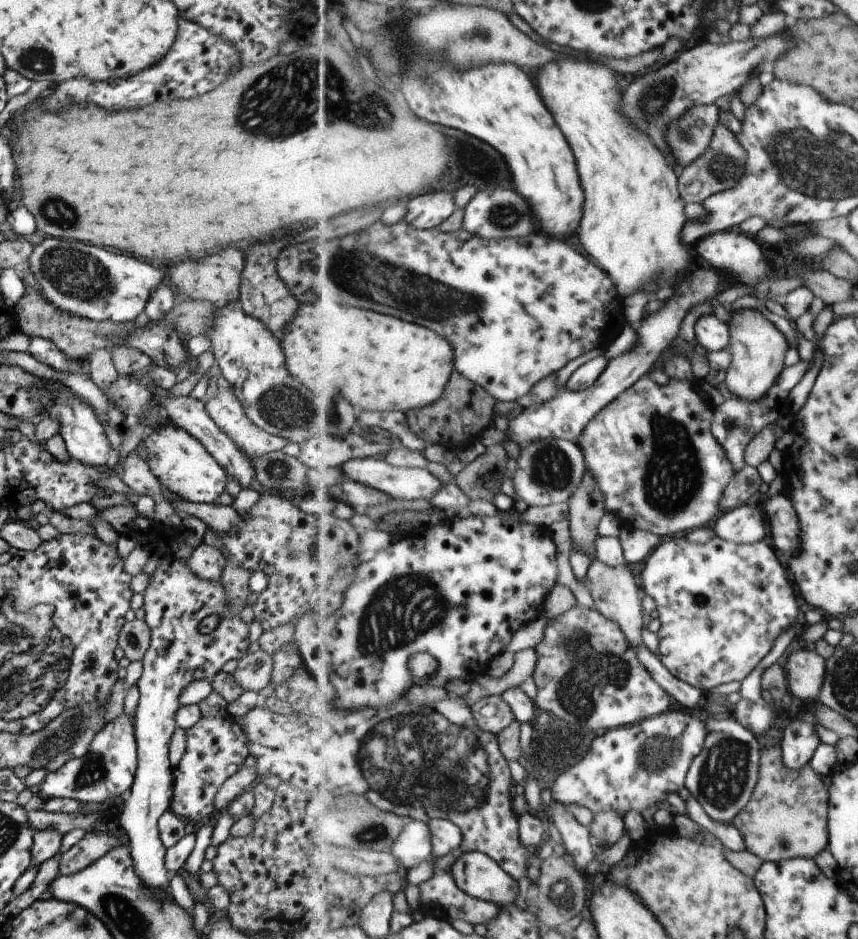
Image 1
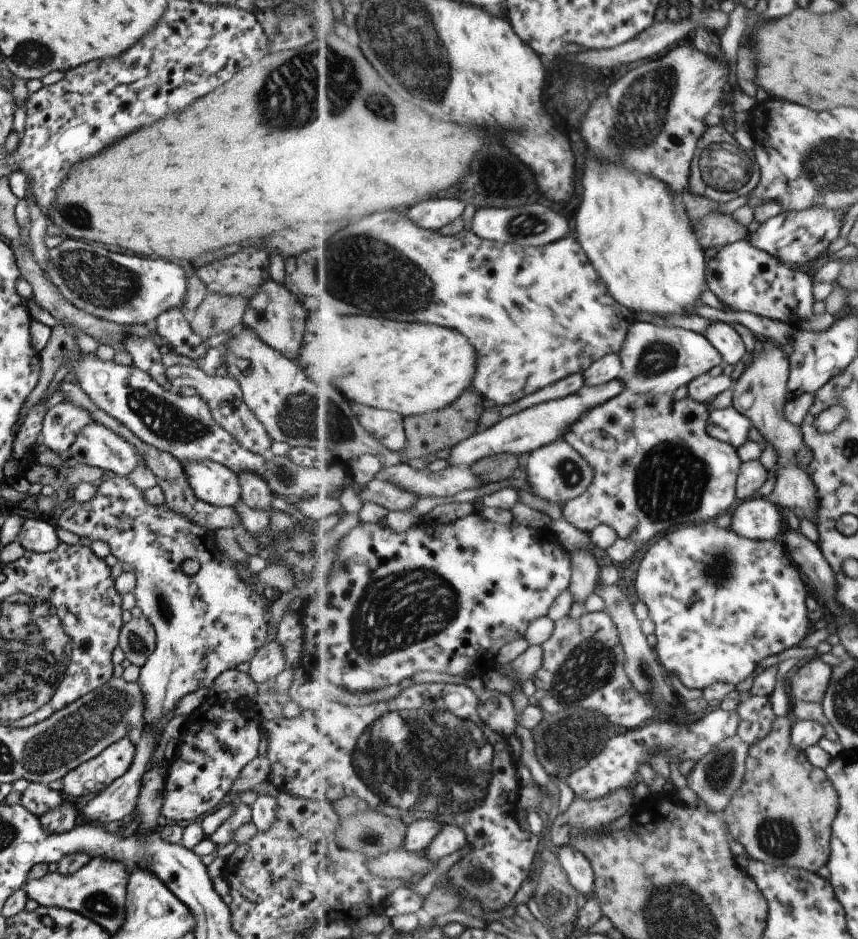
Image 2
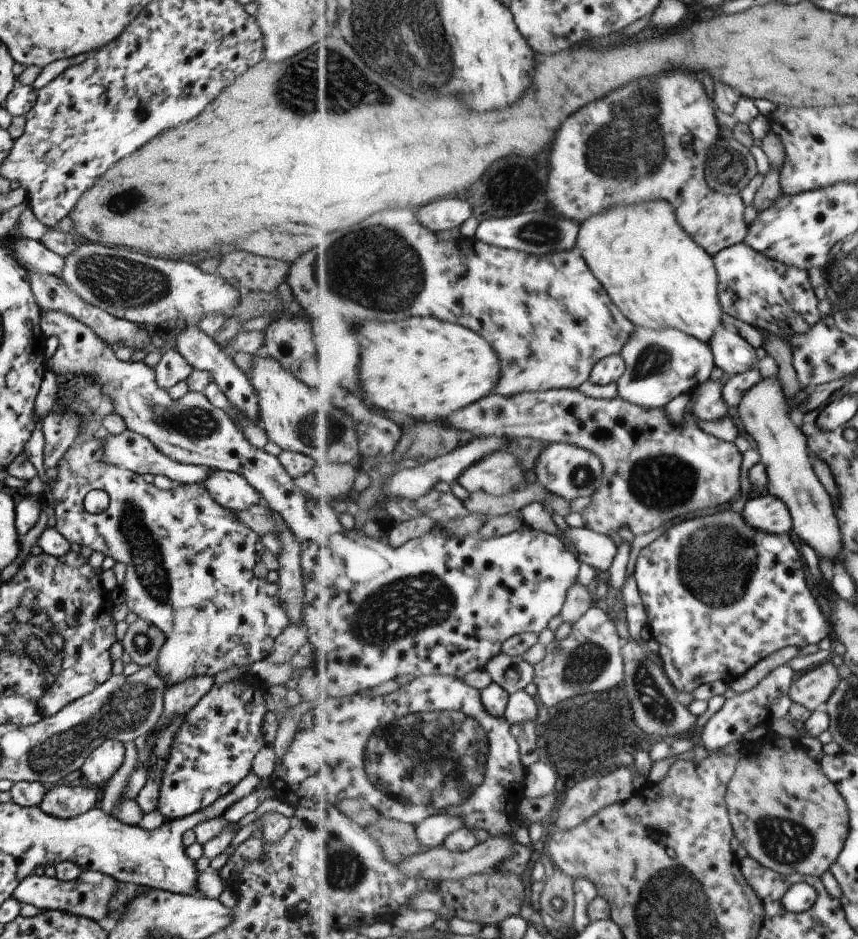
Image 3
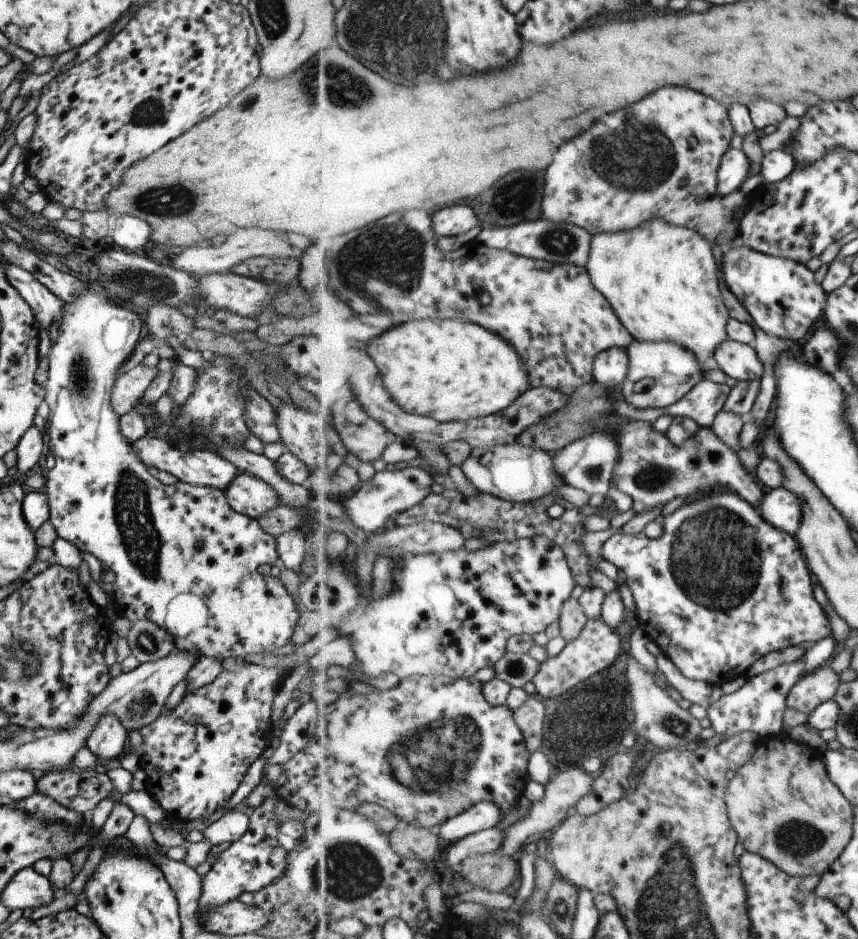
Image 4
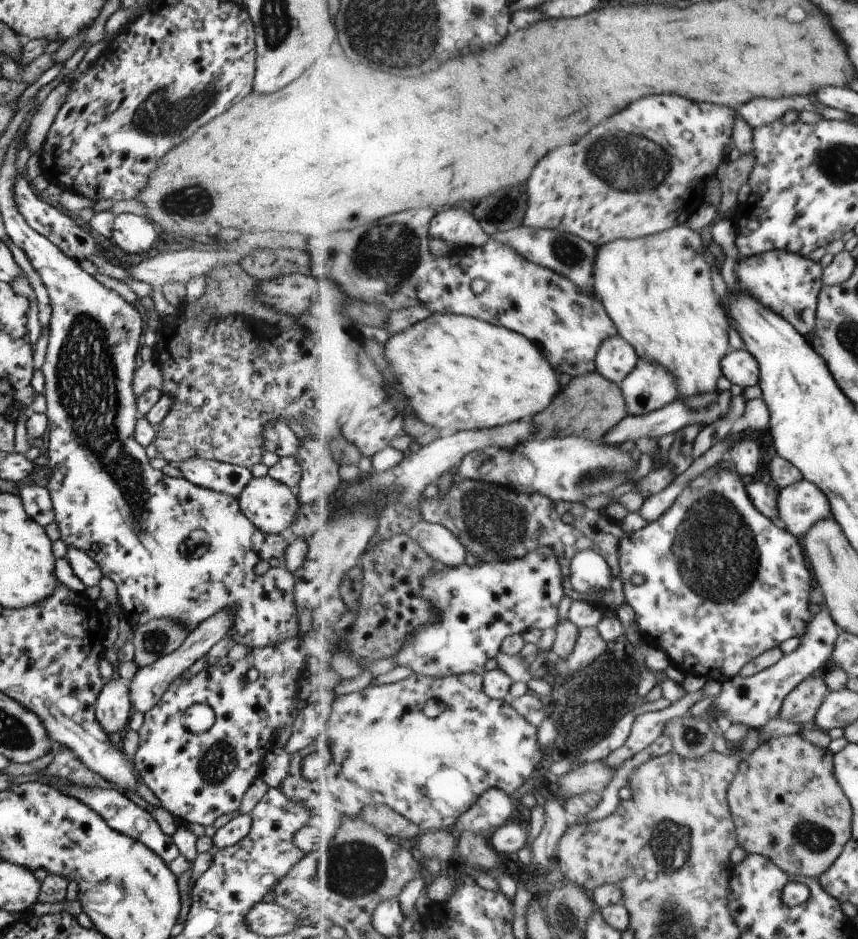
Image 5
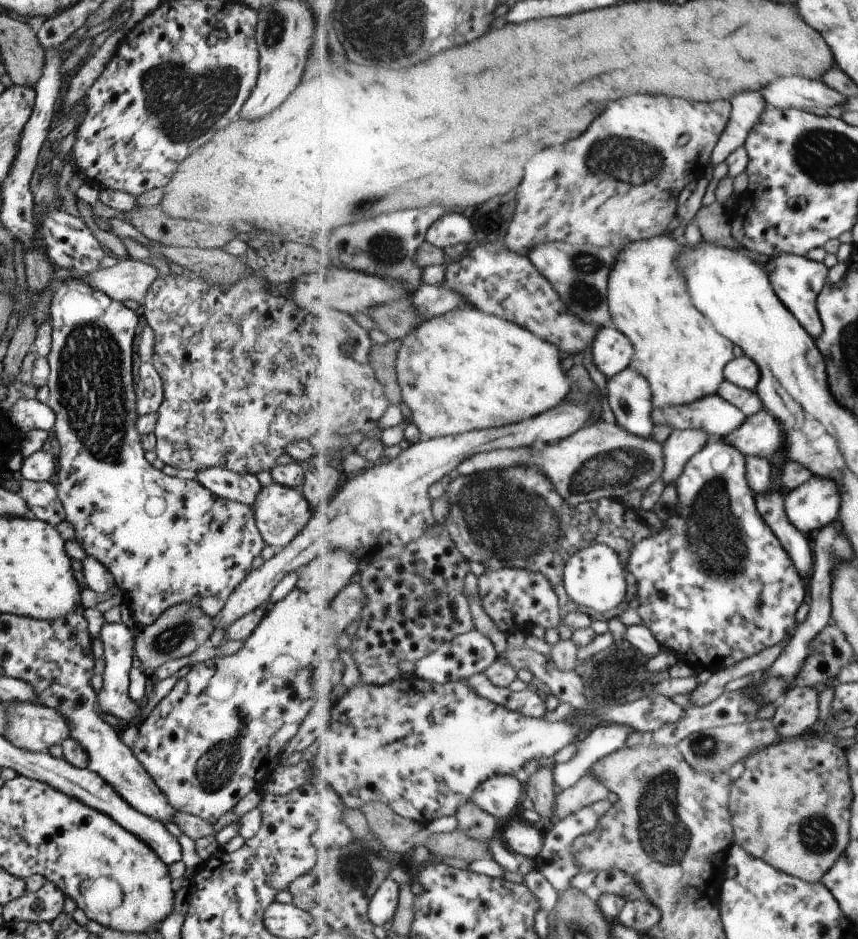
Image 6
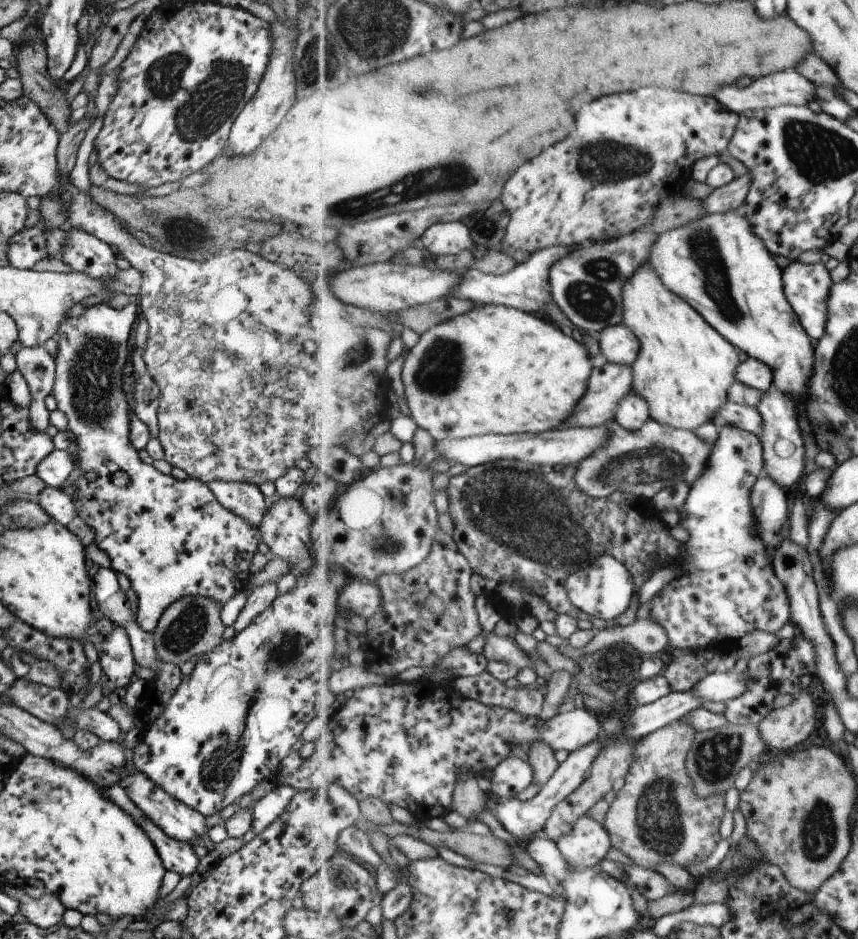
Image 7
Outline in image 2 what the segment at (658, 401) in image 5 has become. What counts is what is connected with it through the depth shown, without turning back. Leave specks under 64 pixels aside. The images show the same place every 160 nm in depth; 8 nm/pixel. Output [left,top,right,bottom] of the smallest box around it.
[619,321,724,395]

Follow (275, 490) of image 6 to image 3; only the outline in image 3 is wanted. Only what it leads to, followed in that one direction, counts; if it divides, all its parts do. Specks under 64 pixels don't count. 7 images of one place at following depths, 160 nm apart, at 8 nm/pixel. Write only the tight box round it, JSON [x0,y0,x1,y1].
[202,470,261,512]

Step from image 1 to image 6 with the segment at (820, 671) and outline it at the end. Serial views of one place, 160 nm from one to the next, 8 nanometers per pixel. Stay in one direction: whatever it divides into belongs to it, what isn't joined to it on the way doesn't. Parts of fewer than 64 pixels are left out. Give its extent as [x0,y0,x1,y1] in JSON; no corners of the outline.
[773,685,820,739]

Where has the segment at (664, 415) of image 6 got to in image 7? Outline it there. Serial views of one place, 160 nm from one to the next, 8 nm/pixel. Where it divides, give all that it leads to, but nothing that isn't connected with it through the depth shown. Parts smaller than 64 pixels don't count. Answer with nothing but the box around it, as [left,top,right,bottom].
[711,401,764,435]

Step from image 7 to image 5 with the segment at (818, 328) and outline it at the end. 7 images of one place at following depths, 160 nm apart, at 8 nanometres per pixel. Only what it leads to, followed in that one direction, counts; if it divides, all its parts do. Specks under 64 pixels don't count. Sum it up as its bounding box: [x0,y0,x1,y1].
[735,250,823,338]

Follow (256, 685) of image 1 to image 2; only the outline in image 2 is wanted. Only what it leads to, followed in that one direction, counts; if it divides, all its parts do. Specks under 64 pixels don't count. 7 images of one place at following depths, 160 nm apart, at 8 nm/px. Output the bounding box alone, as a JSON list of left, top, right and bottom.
[247,642,286,684]

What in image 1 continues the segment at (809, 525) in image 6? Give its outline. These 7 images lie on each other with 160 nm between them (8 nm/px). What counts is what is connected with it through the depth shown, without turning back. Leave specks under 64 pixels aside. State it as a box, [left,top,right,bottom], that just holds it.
[713,505,769,545]

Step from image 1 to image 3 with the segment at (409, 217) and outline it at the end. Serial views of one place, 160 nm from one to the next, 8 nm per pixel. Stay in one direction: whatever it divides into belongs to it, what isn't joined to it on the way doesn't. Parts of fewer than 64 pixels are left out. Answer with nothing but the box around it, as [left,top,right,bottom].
[417,198,473,233]

